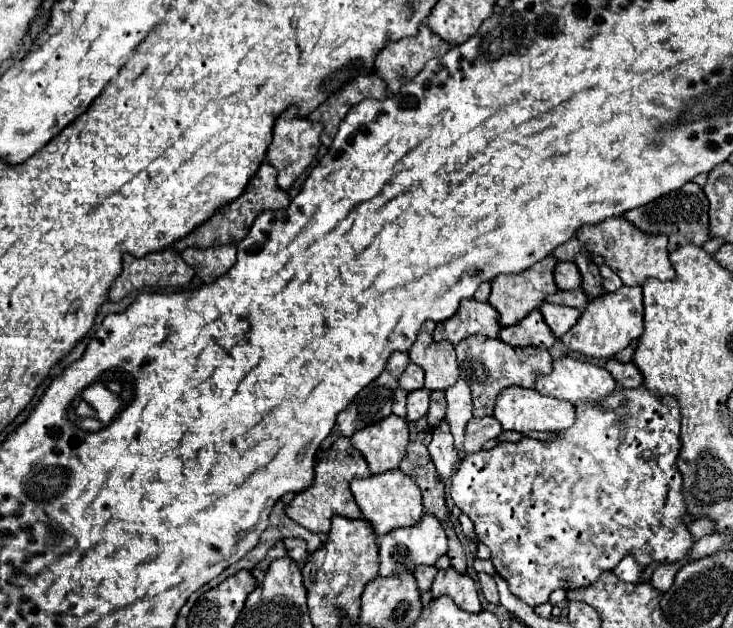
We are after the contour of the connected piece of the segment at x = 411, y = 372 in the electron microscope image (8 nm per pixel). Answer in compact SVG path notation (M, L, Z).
M409 364L405 368L405 372L399 376L399 388L407 390L407 392L423 388L423 368L417 364Z

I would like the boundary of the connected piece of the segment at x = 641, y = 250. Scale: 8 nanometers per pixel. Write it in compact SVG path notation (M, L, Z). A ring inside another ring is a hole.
M609 218L595 226L581 226L577 230L577 240L591 252L605 260L605 264L623 280L625 286L641 286L645 278L669 280L675 276L675 270L669 262L667 236L665 234L645 234L635 228L631 222L621 218Z

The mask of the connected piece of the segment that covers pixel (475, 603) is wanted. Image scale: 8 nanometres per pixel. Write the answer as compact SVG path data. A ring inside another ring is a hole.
M451 566L447 570L439 570L433 584L431 584L431 594L437 596L451 596L455 600L455 604L461 610L467 612L479 612L481 610L481 602L479 602L479 594L475 588L475 582L471 580L471 576L455 572Z

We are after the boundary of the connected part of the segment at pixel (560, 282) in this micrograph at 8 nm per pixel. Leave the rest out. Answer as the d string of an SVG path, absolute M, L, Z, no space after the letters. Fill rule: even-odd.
M559 262L555 268L555 282L559 290L575 290L581 286L583 278L575 262Z

